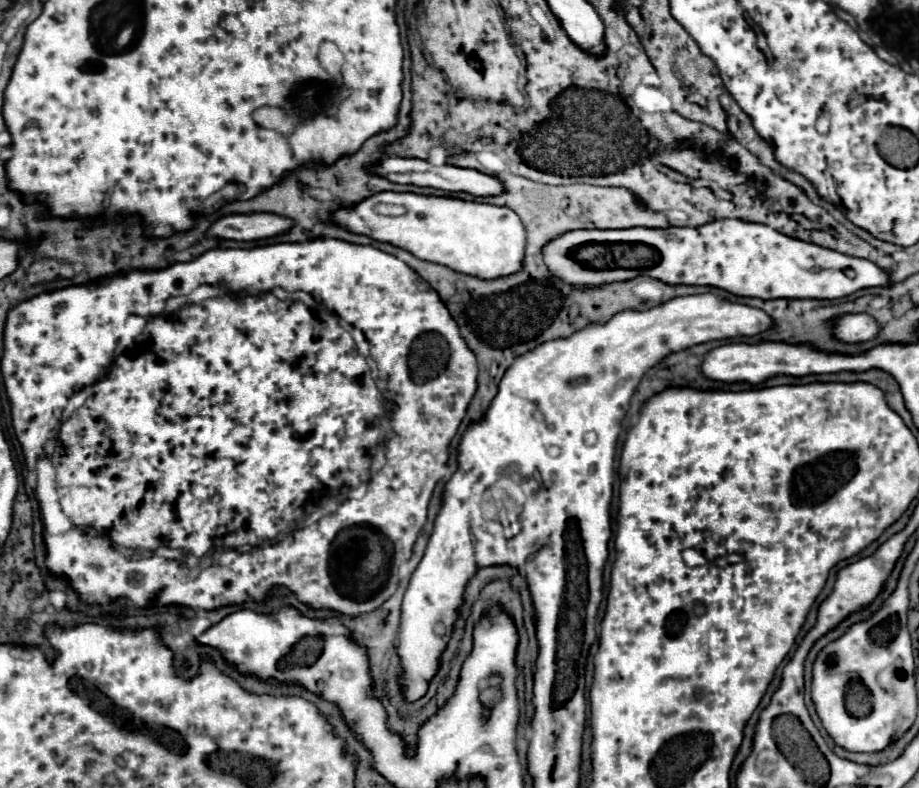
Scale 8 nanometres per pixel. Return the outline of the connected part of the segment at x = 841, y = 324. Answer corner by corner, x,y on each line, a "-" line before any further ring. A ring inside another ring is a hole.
866,313
844,315
834,323
834,333
840,341
860,343
860,341
874,339
878,335
878,323
874,317

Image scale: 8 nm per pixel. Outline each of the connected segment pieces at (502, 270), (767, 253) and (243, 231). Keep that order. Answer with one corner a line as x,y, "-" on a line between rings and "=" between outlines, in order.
380,191
354,207
334,211
334,223
348,231
406,249
418,259
440,263
480,279
510,275
520,269
524,257
526,231
512,209
454,197
=
720,219
720,221
712,221
706,225
699,227
666,227
666,229
648,229
648,227
632,227
632,229
614,229
614,231
600,231
600,229
578,229
578,231
566,231
558,237
554,237
552,241
548,241
542,247
542,257
544,263
548,267
548,271
552,275
558,275
564,283
570,283
570,287
604,287
606,283
622,283
622,281
630,281
638,275
648,275
654,277
658,281
664,281
668,285
710,285
710,287
718,287
724,289
732,295
738,297
758,297
758,299
840,299
846,295
852,295
858,289
866,289
866,287
878,287
878,285
888,285
890,277
886,271
882,271
880,267
876,267
874,263
866,261
866,259
858,259
858,257
848,257
842,255
834,249
818,247
812,243
804,243
800,239
792,239
788,235
782,235
766,225
758,225
758,223
744,223
740,219
=
232,213
216,219
210,225
208,235
220,239
234,239
234,241
256,241
256,239
280,235
290,227
292,227
290,219
272,213
248,213
248,215

